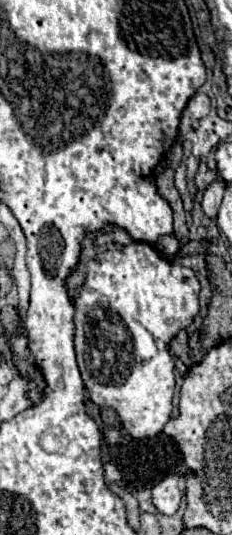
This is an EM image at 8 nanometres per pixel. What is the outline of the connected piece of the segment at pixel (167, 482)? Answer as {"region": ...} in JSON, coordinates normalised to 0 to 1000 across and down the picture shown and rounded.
{"region":[[[754,888],[711,892],[659,910],[659,944],[703,963],[746,963],[780,940],[780,914]]]}

